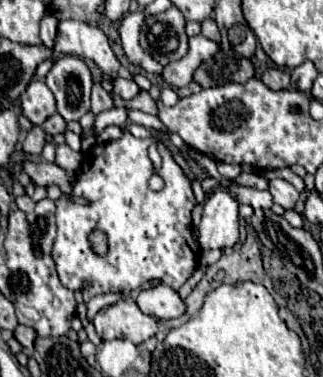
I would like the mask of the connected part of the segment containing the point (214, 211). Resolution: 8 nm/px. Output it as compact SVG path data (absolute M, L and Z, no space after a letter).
M216 190L204 204L198 230L198 242L202 250L232 248L240 238L236 198L226 190Z

